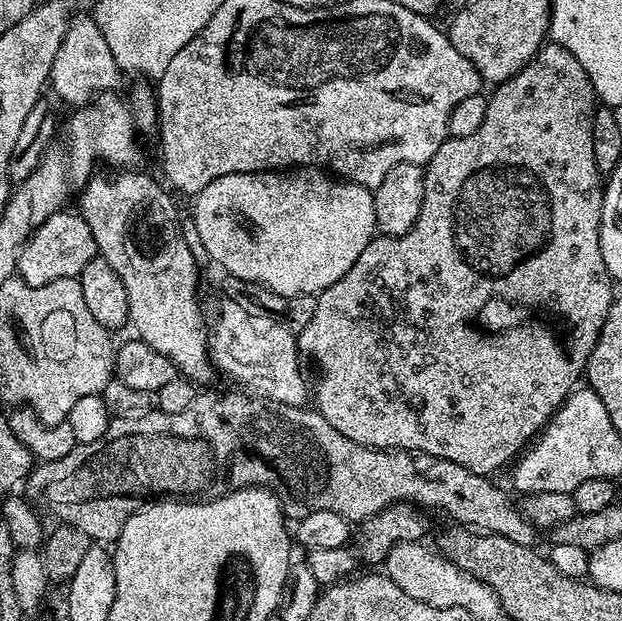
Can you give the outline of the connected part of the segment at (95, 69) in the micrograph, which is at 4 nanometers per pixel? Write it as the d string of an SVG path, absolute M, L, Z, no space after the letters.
M91 17L74 18L70 22L67 33L63 37L63 45L55 57L55 65L51 65L48 82L51 91L65 103L71 103L72 108L85 106L98 93L109 93L120 81L122 68L117 66L111 53L111 45L107 45L107 37L99 29L99 25Z

